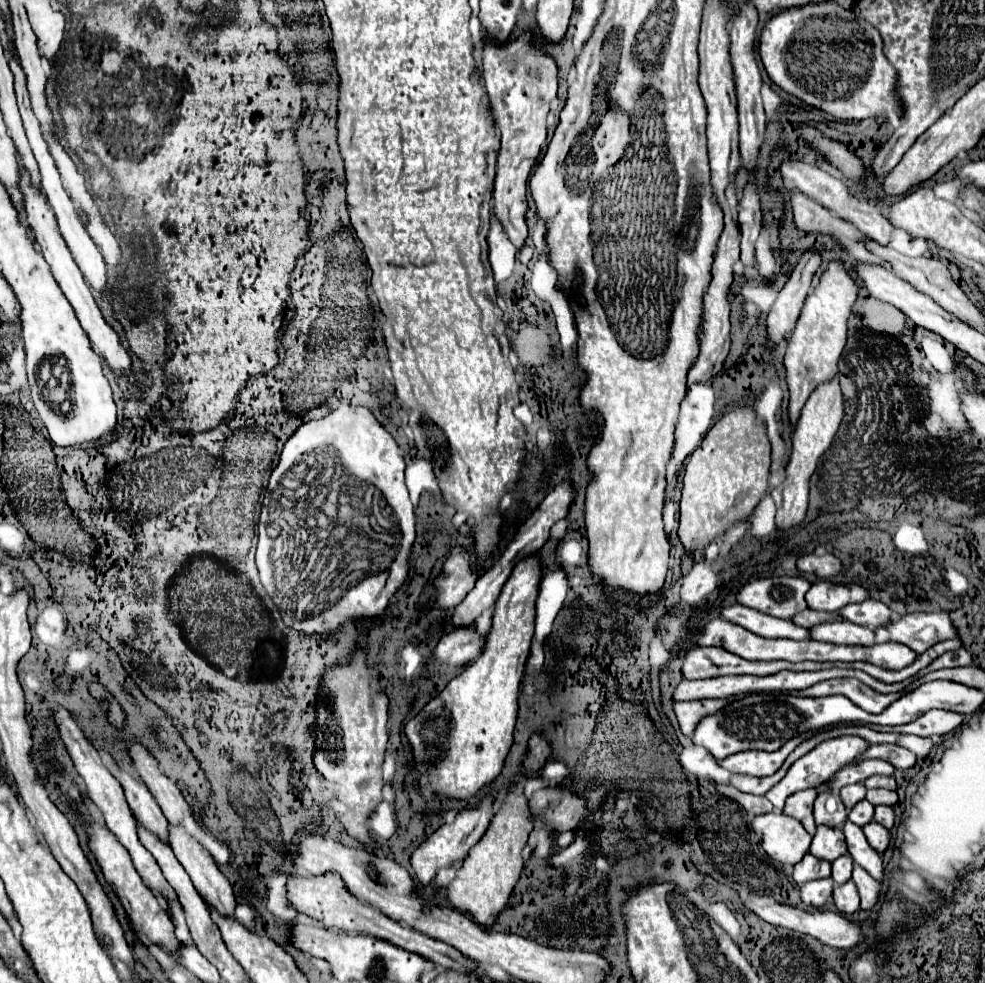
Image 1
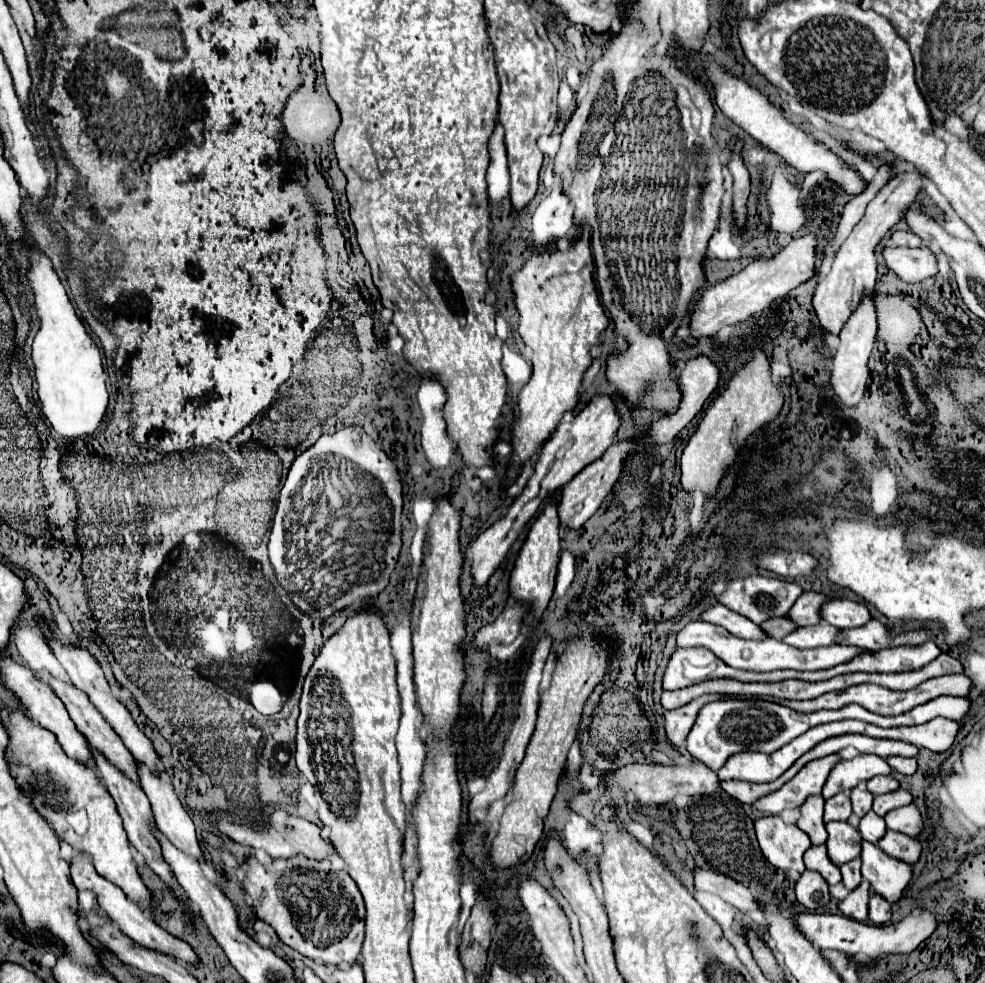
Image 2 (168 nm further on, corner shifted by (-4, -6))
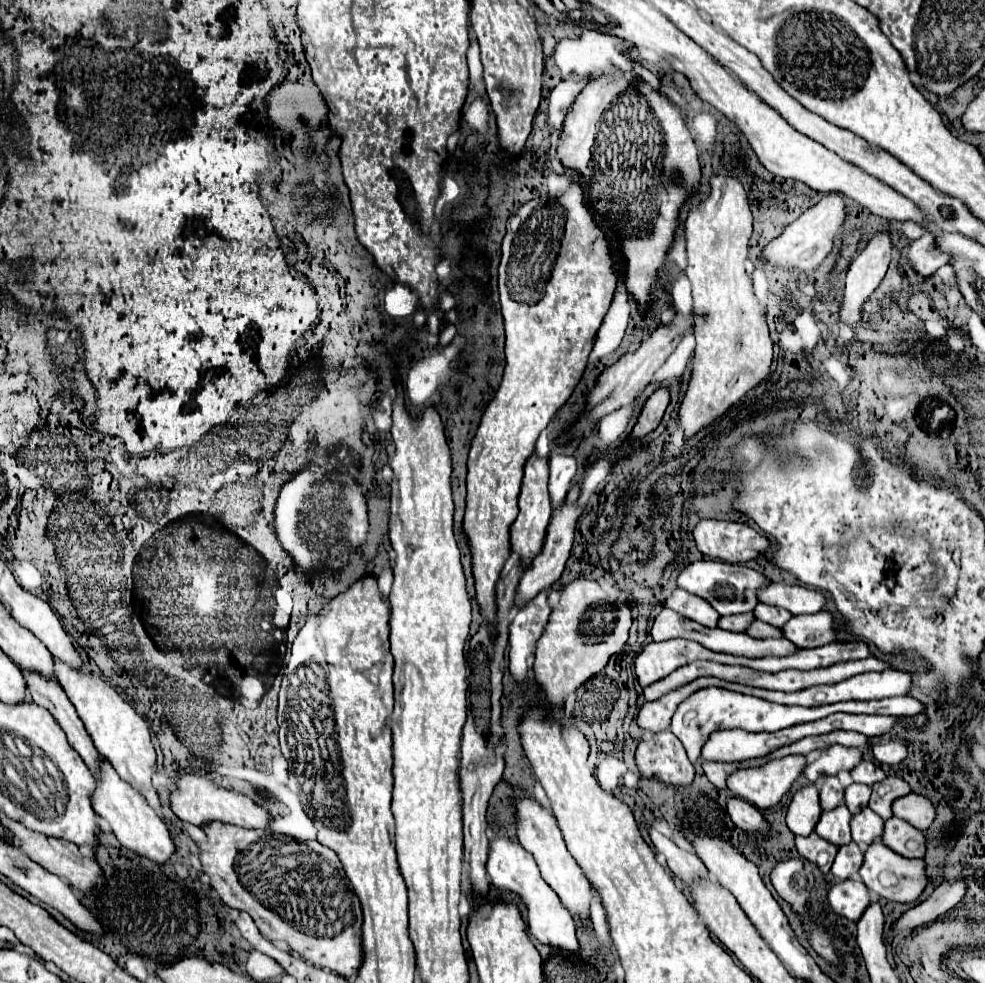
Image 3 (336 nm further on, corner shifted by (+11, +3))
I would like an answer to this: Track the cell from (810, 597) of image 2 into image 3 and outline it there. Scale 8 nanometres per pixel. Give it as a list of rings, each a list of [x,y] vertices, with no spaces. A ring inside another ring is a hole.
[[[757,604],[755,610],[753,610],[753,616],[755,620],[761,620],[761,622],[767,622],[775,628],[781,628],[793,614],[777,608],[777,606],[765,606],[765,604]]]

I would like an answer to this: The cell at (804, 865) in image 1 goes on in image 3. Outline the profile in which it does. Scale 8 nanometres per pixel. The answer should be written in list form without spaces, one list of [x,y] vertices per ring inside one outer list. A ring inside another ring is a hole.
[[[809,834],[807,838],[803,836],[797,836],[795,838],[795,844],[797,844],[797,850],[799,850],[799,856],[807,858],[809,862],[817,864],[819,870],[823,874],[827,874],[831,870],[831,864],[835,860],[835,854],[839,850],[839,846],[831,844],[831,842],[825,842],[819,834]]]

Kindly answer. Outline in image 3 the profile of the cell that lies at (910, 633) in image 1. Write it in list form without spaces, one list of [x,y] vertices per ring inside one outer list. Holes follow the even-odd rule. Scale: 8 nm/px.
[[[829,612],[793,616],[783,628],[783,636],[797,648],[817,648],[835,640],[835,622]]]

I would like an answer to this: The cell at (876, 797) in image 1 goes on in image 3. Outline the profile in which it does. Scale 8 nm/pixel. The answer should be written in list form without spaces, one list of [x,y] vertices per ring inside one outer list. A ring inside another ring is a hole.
[[[887,776],[883,782],[877,782],[877,786],[873,786],[869,808],[877,812],[883,820],[889,820],[893,818],[893,802],[901,796],[907,796],[909,792],[911,788],[905,780],[901,780],[899,776]]]

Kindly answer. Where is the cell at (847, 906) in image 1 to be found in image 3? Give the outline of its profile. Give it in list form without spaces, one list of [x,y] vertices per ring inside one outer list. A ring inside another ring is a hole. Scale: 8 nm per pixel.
[[[845,880],[829,890],[831,908],[851,922],[859,922],[863,912],[873,902],[867,886],[857,880]]]

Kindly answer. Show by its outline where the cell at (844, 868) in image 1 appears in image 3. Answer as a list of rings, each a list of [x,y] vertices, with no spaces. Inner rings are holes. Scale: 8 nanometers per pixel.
[[[849,842],[849,844],[839,848],[831,872],[839,880],[849,880],[859,872],[861,864],[863,864],[863,852],[859,850],[859,846],[855,842]]]

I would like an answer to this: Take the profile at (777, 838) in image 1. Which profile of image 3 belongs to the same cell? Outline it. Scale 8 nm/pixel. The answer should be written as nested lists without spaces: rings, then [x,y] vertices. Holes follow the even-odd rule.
[[[729,798],[725,808],[727,808],[727,814],[731,816],[731,820],[745,832],[765,834],[769,830],[769,824],[761,816],[761,812],[755,806],[751,806],[747,800],[743,800],[743,798]]]

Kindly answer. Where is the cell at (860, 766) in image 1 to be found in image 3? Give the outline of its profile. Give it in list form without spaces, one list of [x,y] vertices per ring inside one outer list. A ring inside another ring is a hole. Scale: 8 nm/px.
[[[829,746],[821,752],[821,756],[811,762],[803,774],[807,776],[809,782],[815,782],[817,778],[823,776],[835,776],[839,770],[853,770],[861,762],[861,752],[857,748],[847,748],[847,746]]]

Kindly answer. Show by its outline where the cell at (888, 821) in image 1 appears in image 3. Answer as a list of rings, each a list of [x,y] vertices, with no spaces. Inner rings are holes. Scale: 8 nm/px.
[[[911,792],[893,804],[893,814],[897,818],[907,820],[909,824],[917,826],[919,830],[927,830],[933,824],[937,812],[935,812],[935,806],[929,798]]]

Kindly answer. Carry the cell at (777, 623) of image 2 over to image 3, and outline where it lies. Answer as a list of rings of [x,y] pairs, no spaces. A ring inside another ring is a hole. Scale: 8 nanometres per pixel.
[[[735,614],[735,616],[721,616],[717,626],[729,632],[745,632],[745,628],[753,622],[753,614]]]

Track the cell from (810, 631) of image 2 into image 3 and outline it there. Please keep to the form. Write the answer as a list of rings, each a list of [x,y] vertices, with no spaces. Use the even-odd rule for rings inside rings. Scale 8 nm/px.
[[[753,620],[749,626],[749,630],[745,630],[745,634],[753,636],[753,638],[781,638],[781,630],[775,628],[775,626],[769,626],[769,624],[763,624],[763,622],[757,622]]]

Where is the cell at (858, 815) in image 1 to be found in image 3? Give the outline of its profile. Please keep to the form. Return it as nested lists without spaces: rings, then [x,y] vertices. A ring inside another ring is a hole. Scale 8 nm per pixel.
[[[871,808],[861,810],[861,814],[855,814],[851,820],[851,834],[853,840],[861,846],[869,846],[877,842],[883,836],[883,818],[877,816]]]

